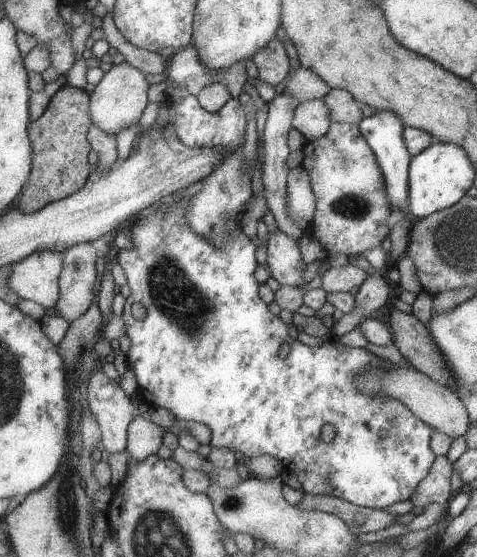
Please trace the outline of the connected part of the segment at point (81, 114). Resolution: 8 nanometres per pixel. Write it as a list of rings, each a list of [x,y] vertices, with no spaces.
[[[63,86],[49,100],[39,119],[29,127],[33,142],[33,169],[29,181],[19,195],[16,206],[24,212],[34,213],[46,204],[68,197],[85,185],[92,167],[88,165],[88,129],[93,123],[89,93],[83,89]]]

